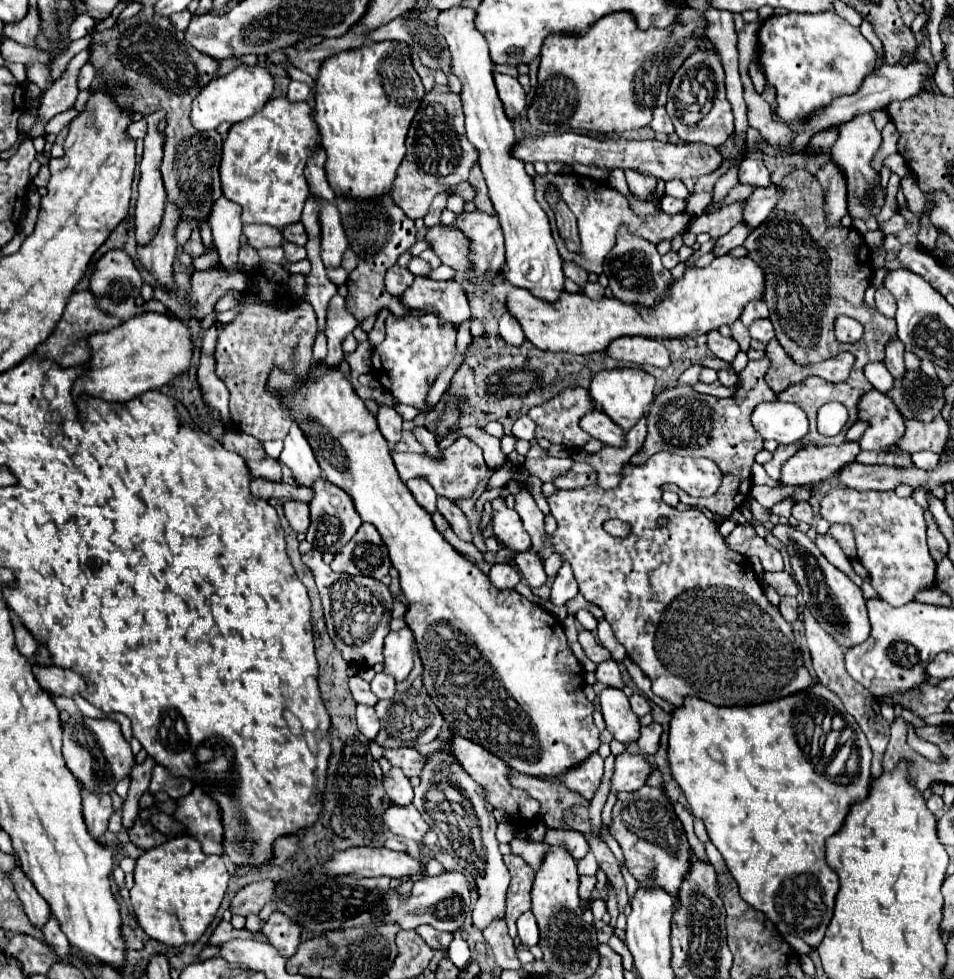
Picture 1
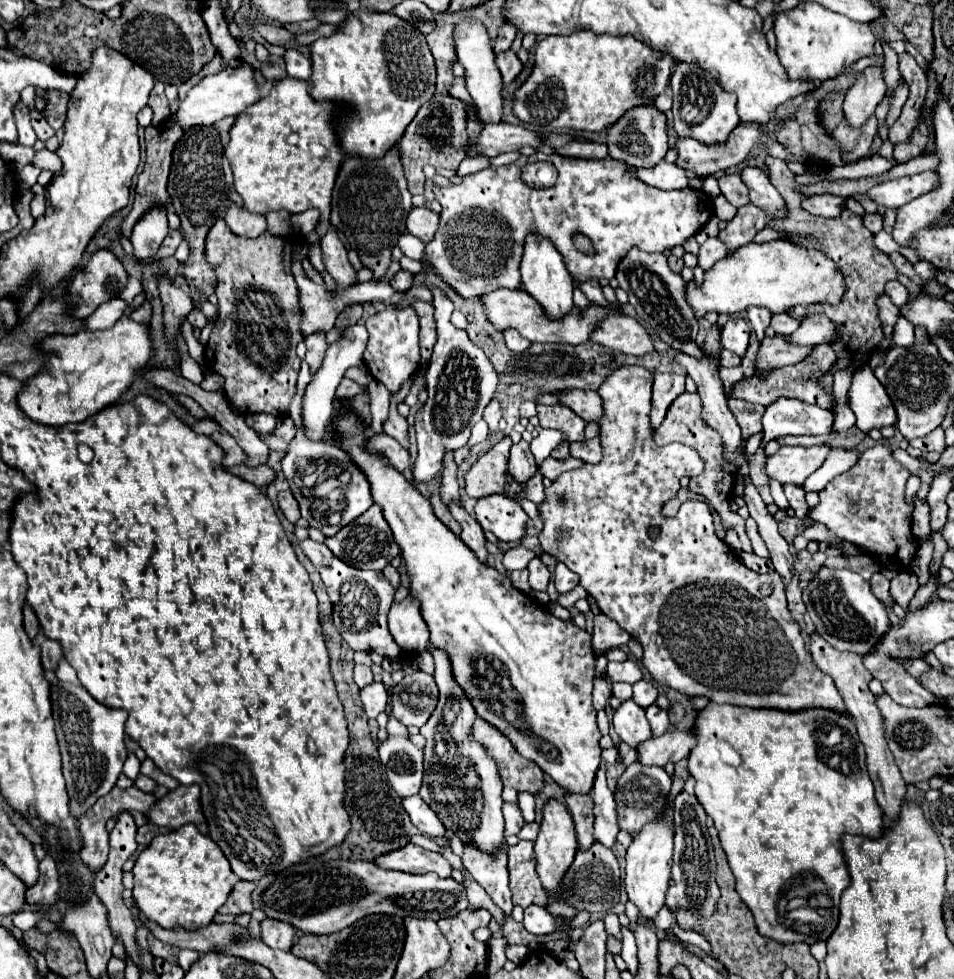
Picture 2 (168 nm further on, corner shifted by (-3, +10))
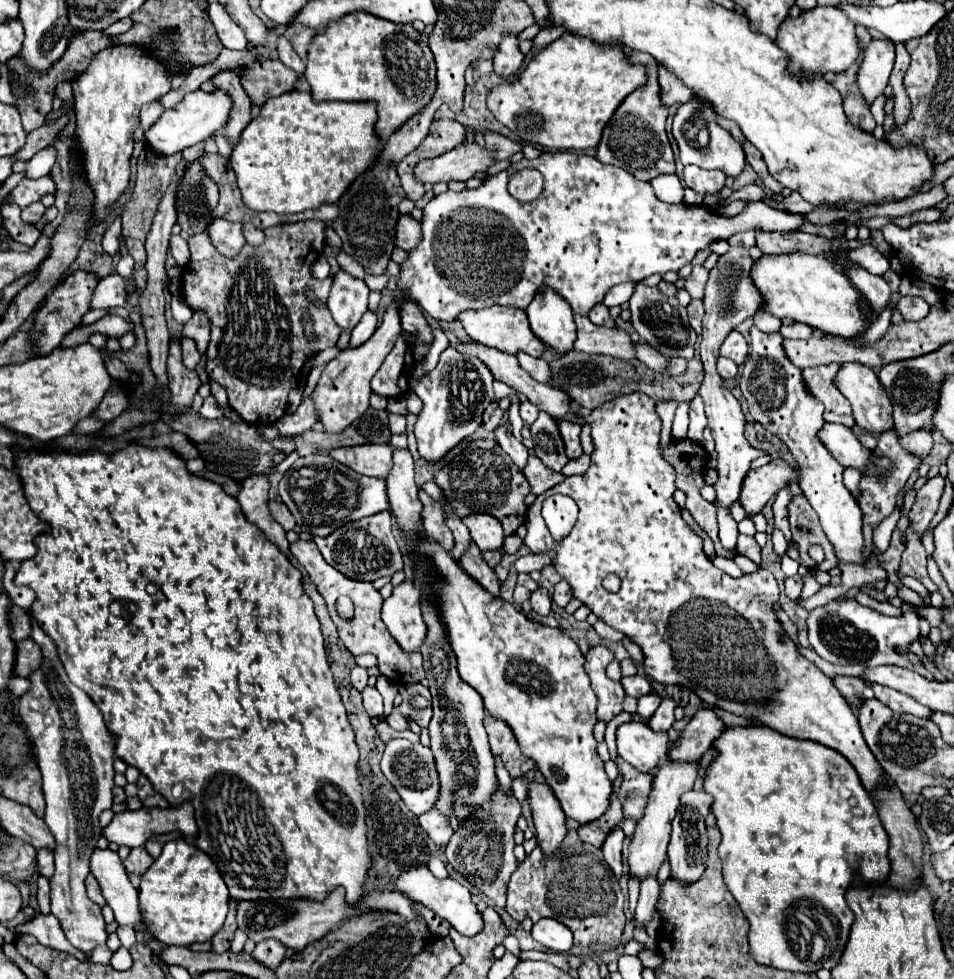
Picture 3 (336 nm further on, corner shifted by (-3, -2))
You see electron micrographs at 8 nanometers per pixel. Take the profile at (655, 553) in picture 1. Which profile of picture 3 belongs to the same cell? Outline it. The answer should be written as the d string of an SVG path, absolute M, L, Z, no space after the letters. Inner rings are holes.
M643 392L623 394L595 408L585 420L591 424L591 438L595 446L591 454L593 464L585 474L569 476L547 494L535 498L527 510L525 546L531 552L555 554L553 568L571 584L573 596L599 620L641 646L645 654L645 674L655 682L691 688L711 708L717 706L769 726L785 736L817 740L839 750L855 766L863 786L871 792L879 784L883 770L865 744L857 716L833 686L833 680L799 654L797 644L777 620L773 604L779 600L779 584L775 576L769 570L757 570L743 578L731 578L713 566L709 556L703 552L701 536L681 518L681 510L673 500L677 474L659 452L661 420L655 412L653 400ZM553 492L571 496L579 506L577 524L559 542L551 536L541 516L541 504ZM607 574L621 578L621 590L617 594L603 588L603 578Z

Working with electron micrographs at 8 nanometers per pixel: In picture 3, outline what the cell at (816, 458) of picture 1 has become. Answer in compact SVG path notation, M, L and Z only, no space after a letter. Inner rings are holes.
M773 458L769 464L747 472L739 502L747 510L747 516L753 516L763 510L769 498L791 484L799 484L799 470L783 458Z

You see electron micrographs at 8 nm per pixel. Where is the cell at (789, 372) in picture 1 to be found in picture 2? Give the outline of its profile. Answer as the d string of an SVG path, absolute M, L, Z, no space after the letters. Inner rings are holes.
M819 344L815 346L815 352L811 356L807 356L805 360L801 360L795 366L783 366L783 368L775 368L771 372L767 372L765 378L749 378L749 380L741 380L735 384L733 388L733 398L741 398L741 400L749 400L755 404L773 404L779 398L795 398L807 404L815 404L821 408L831 408L831 396L827 396L827 392L823 392L823 388L819 388L819 378L823 378L835 364L837 356L835 350L831 346Z

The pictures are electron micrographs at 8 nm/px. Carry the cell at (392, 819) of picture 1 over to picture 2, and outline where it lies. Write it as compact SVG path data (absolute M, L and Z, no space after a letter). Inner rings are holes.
M409 796L403 800L403 808L405 812L411 816L411 822L419 828L419 832L427 834L427 836L445 836L445 826L439 820L439 816L423 802L423 798L417 796Z

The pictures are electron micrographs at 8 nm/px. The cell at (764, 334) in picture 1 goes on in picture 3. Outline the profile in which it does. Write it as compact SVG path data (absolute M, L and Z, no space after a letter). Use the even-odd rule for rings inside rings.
M795 322L795 324L789 324L789 326L781 326L779 332L781 332L783 338L809 338L811 330L813 330L811 326Z

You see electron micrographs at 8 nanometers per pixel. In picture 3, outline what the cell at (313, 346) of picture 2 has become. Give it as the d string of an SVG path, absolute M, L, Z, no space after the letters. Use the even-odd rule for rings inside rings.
M305 396L299 404L299 408L293 412L293 414L285 414L279 422L277 422L277 428L281 434L287 434L287 436L293 436L293 434L301 434L305 430L311 430L315 424L319 422L319 416L317 416L317 408L315 408L315 402L313 402L313 396Z

